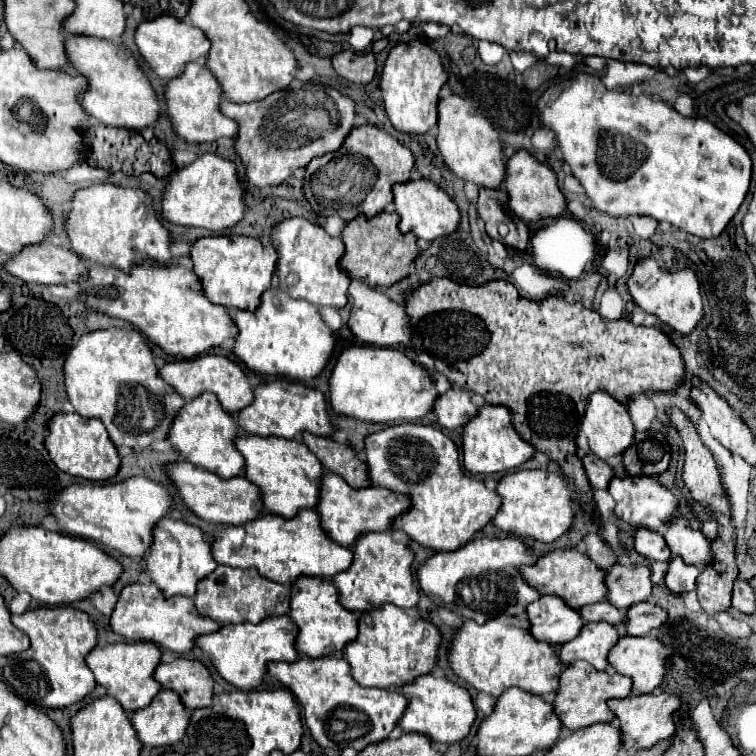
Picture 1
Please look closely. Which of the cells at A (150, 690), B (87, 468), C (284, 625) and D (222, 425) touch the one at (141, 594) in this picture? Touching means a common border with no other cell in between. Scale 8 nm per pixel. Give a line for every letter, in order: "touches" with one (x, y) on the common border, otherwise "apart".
A: touches (147, 642)
B: apart
C: touches (204, 634)
D: apart

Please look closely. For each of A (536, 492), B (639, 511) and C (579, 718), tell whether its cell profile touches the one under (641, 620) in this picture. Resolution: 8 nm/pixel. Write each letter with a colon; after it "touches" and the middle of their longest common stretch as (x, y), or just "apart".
A: apart
B: apart
C: apart

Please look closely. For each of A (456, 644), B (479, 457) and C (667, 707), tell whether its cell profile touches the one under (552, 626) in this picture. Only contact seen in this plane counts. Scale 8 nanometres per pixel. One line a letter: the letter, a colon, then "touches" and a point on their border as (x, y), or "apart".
A: touches (536, 638)
B: apart
C: apart

